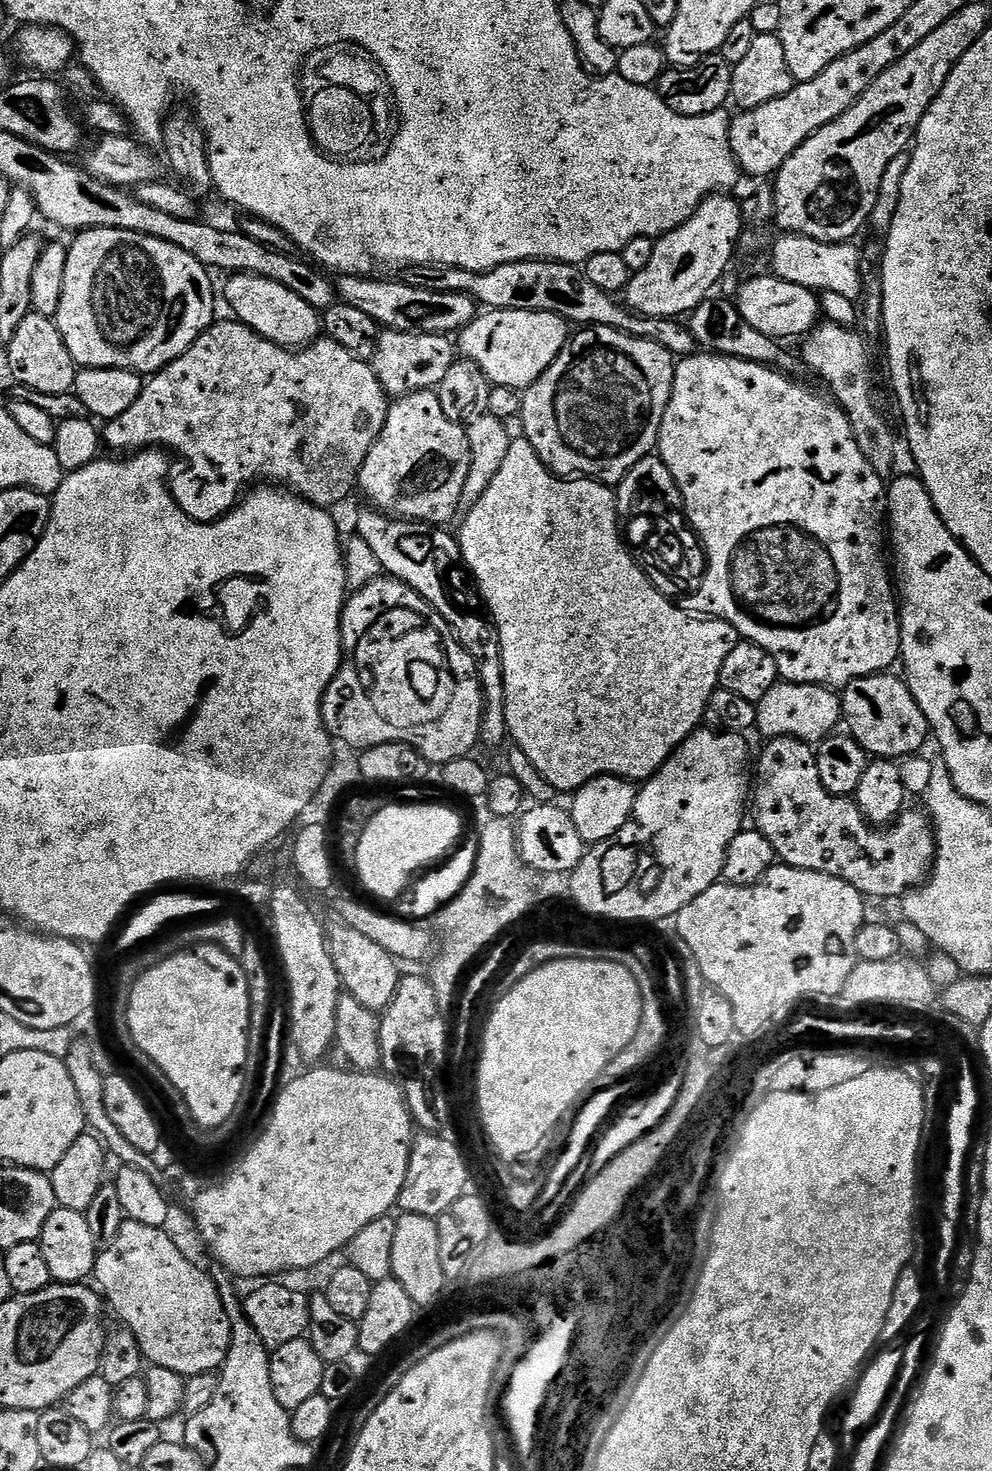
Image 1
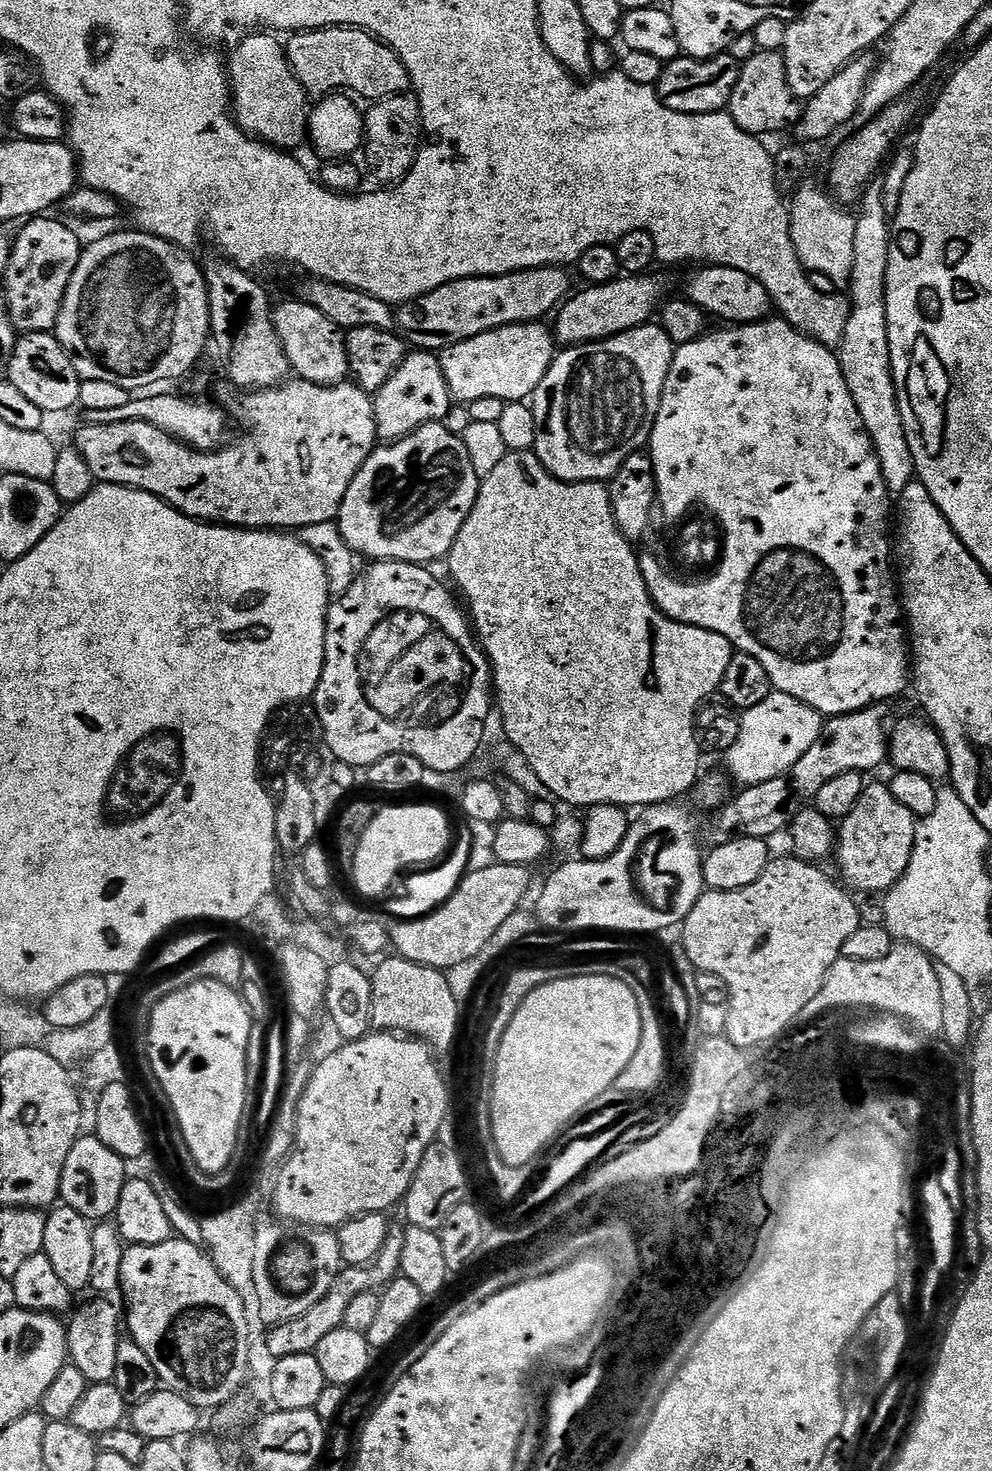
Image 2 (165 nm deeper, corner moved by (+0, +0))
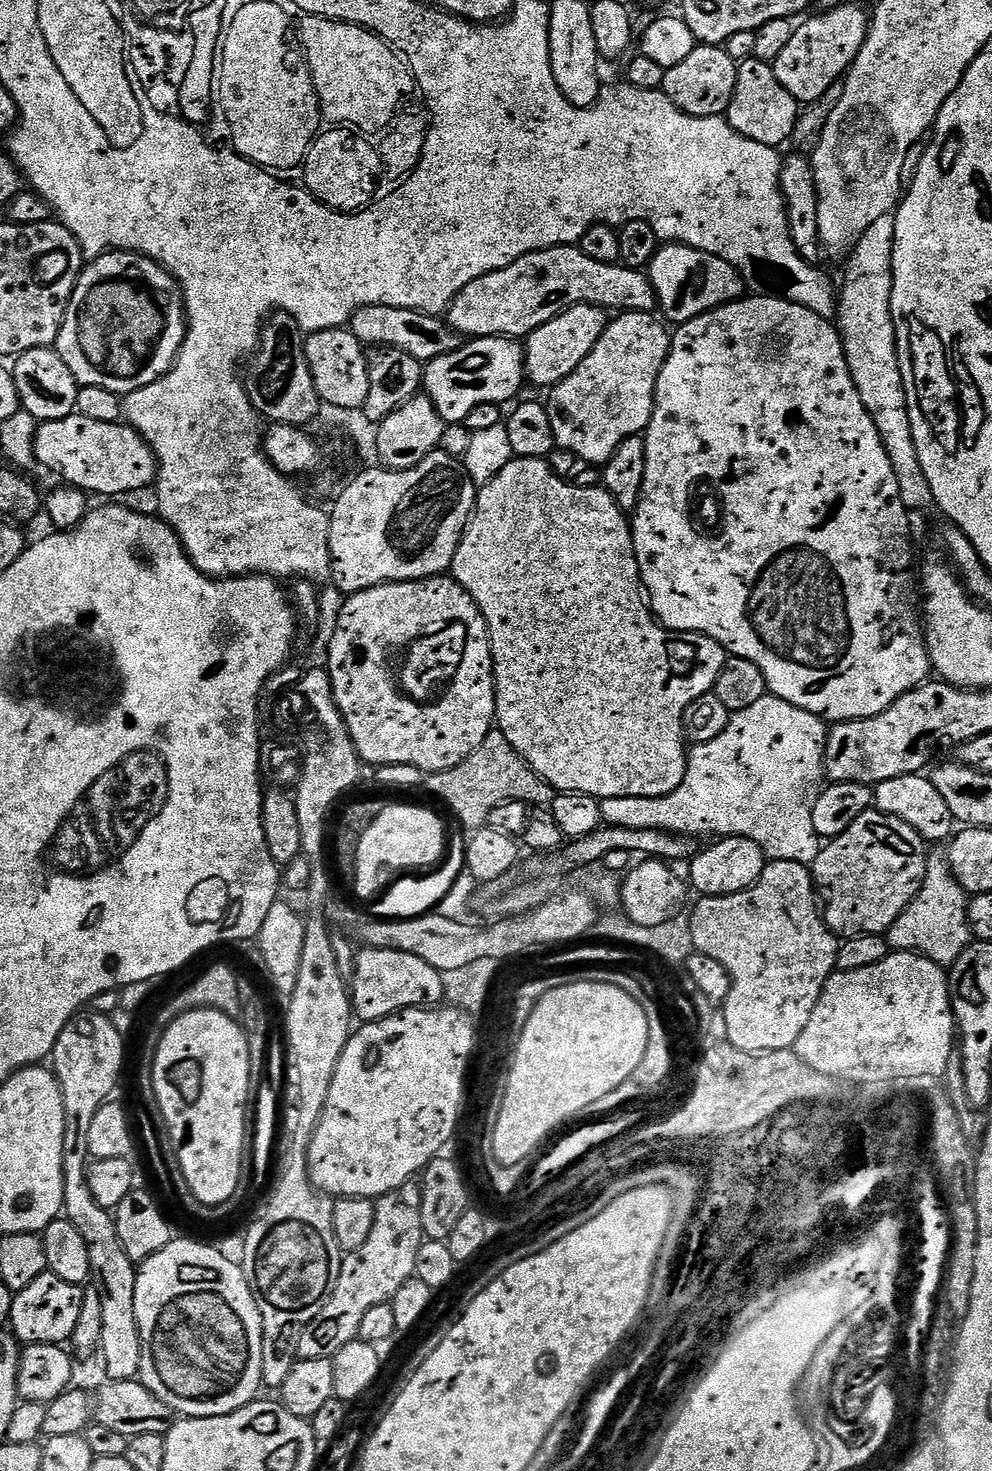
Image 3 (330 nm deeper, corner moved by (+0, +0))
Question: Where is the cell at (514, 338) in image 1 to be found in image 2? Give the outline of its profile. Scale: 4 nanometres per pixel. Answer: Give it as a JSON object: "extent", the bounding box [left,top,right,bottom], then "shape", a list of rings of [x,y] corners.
{"extent":[439,323,558,402],"shape":[[[547,323],[511,324],[452,344],[439,353],[446,386],[456,402],[478,398],[502,398],[505,402],[524,402],[546,378],[556,359],[558,341]]]}

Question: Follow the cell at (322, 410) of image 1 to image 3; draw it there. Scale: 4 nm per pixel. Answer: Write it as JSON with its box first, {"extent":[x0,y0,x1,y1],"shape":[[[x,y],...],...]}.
{"extent":[36,414,156,498],"shape":[[[79,414],[43,421],[36,430],[36,458],[41,469],[49,468],[54,475],[64,479],[61,481],[65,485],[81,488],[89,494],[97,492],[100,496],[108,496],[104,498],[120,498],[123,492],[140,492],[143,488],[151,489],[156,483],[156,455],[136,429],[124,422],[94,422],[94,418]]]}

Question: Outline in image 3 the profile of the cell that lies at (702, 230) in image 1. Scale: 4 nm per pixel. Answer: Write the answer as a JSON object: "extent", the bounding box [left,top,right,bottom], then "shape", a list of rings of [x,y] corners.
{"extent":[524,304,610,390],"shape":[[[575,304],[572,308],[567,308],[562,314],[550,318],[542,326],[535,328],[526,337],[526,347],[524,349],[524,366],[526,376],[543,390],[551,389],[552,385],[562,382],[578,366],[582,366],[582,358],[598,346],[598,338],[607,330],[610,323],[610,316],[605,309],[597,304]]]}

